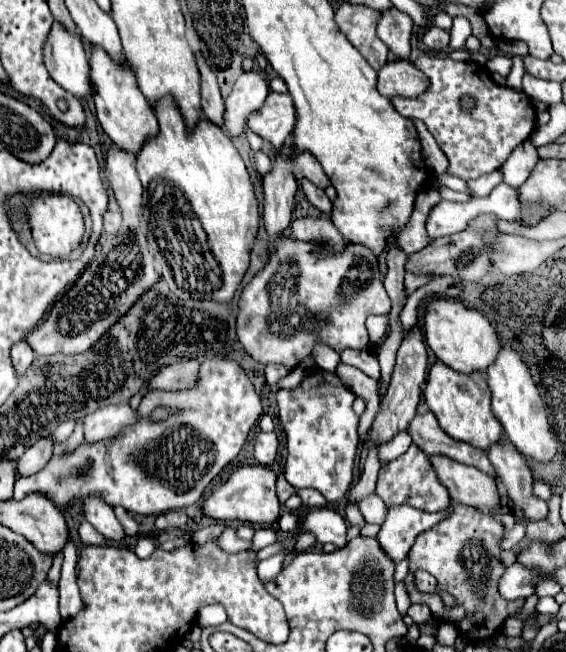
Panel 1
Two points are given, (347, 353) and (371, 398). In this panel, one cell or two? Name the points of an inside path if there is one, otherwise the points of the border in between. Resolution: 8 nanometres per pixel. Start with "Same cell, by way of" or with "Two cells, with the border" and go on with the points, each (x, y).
Two cells, with the border (341, 361), (344, 364), (359, 368), (364, 374), (378, 381)

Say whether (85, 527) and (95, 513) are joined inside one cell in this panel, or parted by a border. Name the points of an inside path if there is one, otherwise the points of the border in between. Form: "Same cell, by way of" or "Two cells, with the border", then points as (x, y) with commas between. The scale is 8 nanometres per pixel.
Two cells, with the border (85, 520), (90, 522), (104, 538), (107, 538), (110, 544)

